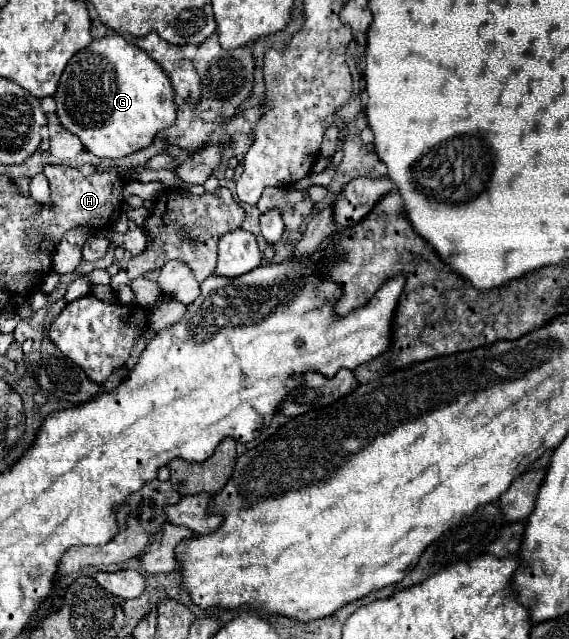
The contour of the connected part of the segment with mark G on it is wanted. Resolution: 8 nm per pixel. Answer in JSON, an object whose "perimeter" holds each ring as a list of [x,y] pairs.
{"perimeter":[[[118,33],[94,39],[86,49],[78,51],[70,59],[60,77],[60,85],[54,99],[58,103],[56,115],[60,123],[82,141],[86,151],[96,157],[118,159],[138,149],[144,149],[152,143],[158,131],[166,129],[176,119],[174,89],[162,67],[154,59],[150,59],[150,55],[146,55],[140,47],[128,43]]]}

